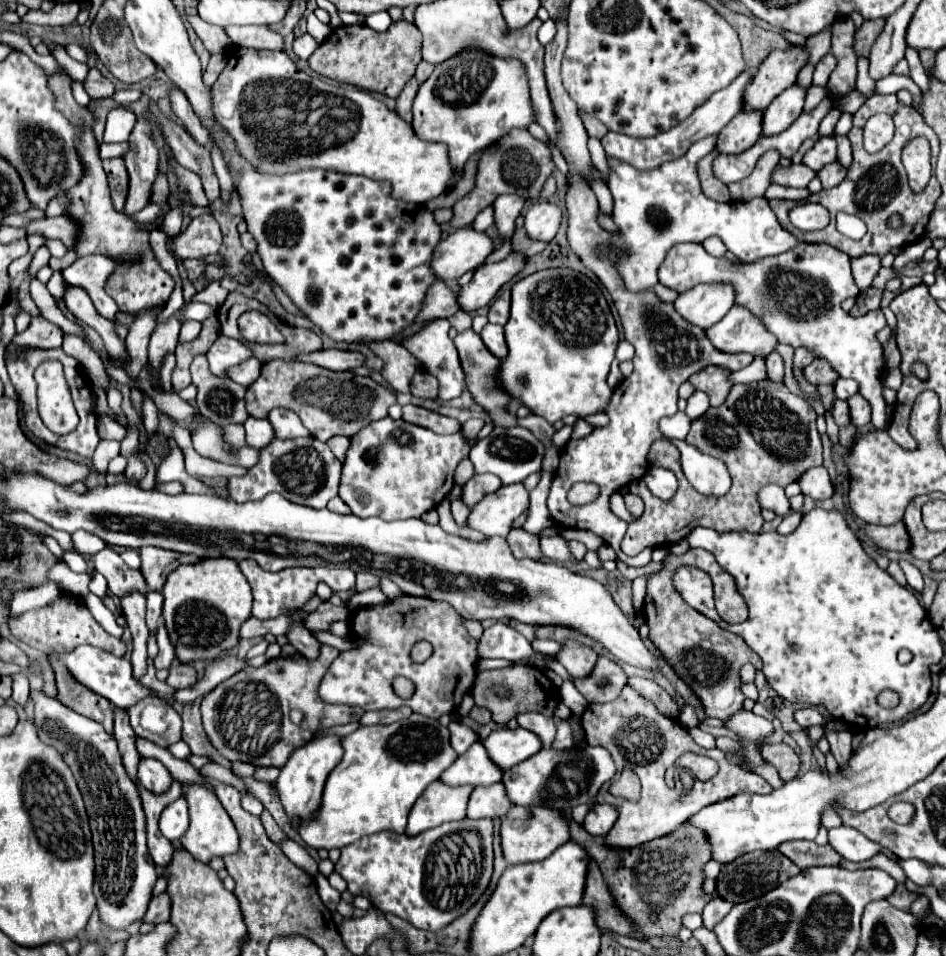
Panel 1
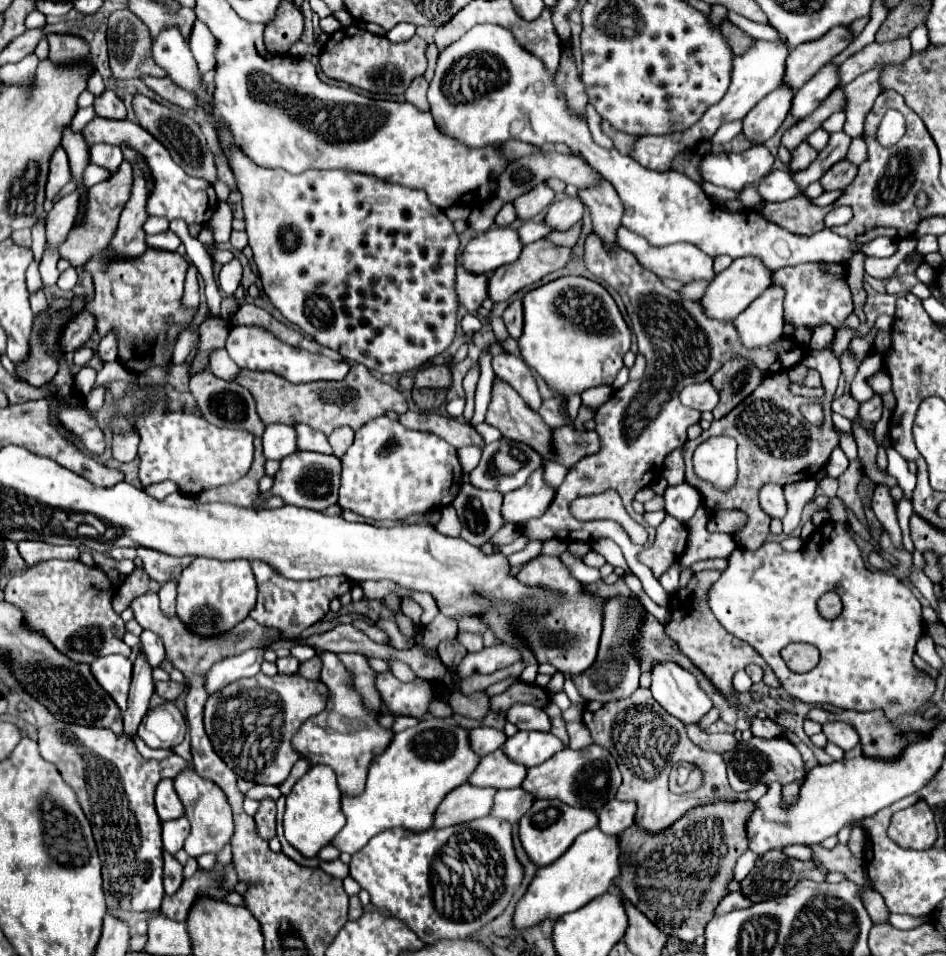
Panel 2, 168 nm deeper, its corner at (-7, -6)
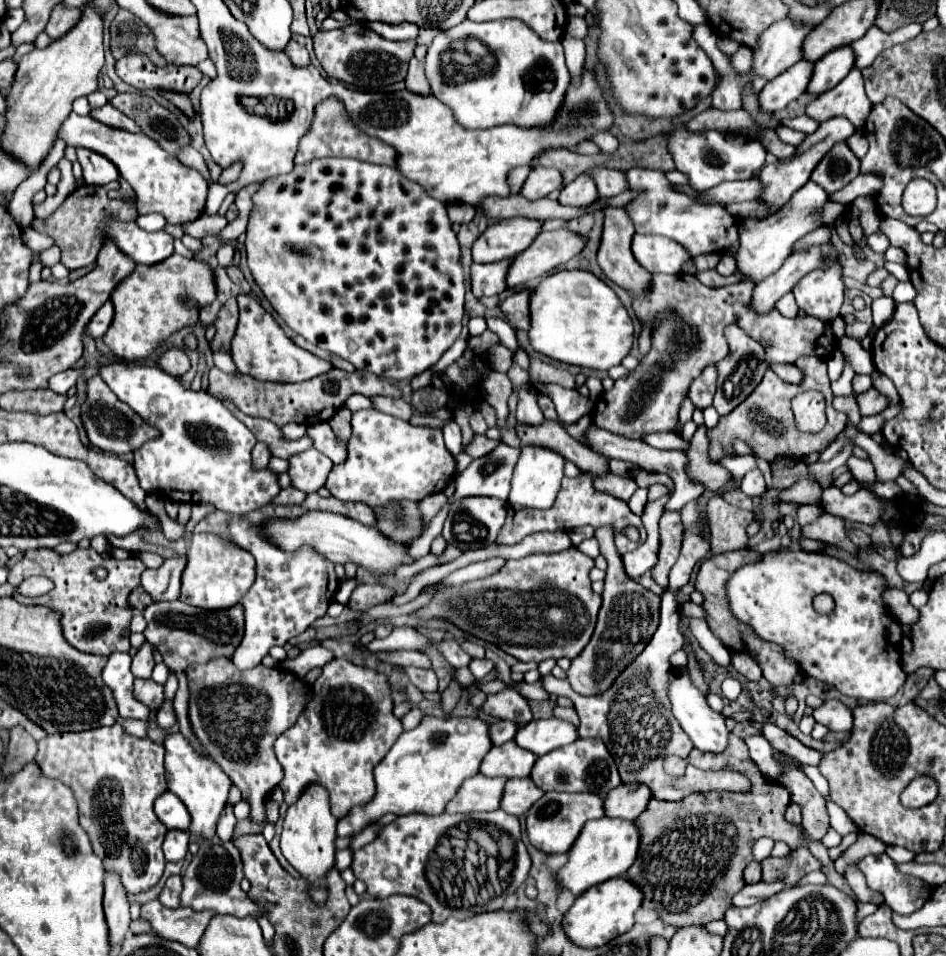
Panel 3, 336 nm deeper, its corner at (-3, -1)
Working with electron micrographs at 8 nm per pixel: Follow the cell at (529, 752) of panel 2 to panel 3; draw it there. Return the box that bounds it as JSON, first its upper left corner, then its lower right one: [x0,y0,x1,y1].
[515,717,579,757]

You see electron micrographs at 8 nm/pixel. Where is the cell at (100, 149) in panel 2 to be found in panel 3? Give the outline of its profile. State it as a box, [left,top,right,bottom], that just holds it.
[77,147,119,185]

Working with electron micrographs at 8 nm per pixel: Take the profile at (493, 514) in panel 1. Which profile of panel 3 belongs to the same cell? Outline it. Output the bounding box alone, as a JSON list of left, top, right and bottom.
[507,447,565,509]

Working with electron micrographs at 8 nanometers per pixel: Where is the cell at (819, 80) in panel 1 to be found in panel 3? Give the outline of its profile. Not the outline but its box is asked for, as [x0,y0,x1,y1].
[851,23,921,69]

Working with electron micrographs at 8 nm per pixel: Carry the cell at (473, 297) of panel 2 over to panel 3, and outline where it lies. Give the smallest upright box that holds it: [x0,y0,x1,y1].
[471,259,511,297]

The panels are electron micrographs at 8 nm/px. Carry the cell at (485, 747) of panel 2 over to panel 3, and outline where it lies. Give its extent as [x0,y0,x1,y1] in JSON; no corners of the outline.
[489,721,517,745]

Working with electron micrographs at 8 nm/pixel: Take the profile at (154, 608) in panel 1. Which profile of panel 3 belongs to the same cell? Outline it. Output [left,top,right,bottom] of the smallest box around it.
[131,641,155,679]

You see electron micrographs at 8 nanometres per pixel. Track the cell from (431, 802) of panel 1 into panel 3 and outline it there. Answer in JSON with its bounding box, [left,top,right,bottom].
[445,775,505,813]

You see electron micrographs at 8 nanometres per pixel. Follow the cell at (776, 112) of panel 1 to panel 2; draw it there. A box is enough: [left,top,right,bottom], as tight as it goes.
[791,64,839,120]

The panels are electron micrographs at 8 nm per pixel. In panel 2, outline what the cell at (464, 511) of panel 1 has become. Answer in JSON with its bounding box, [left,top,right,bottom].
[435,506,461,536]

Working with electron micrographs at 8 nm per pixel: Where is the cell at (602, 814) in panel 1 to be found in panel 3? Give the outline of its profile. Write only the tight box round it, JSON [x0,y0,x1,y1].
[605,783,651,821]

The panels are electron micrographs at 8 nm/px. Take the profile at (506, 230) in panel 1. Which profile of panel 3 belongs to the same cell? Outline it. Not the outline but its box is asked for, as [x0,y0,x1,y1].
[521,167,563,199]

